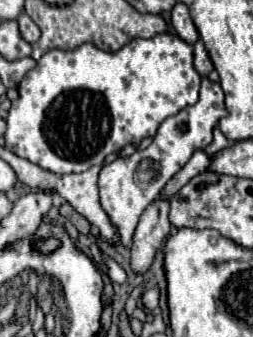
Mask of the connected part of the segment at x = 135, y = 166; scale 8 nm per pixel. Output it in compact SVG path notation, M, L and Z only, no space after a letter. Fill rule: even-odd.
M203 77L199 89L199 101L195 105L189 105L187 109L181 109L175 117L163 121L159 133L155 135L153 143L147 149L137 151L129 157L117 157L115 161L105 163L101 167L99 171L101 207L111 217L113 225L119 229L121 247L131 245L131 237L135 233L141 213L155 197L159 197L165 183L191 159L191 155L197 149L205 149L213 141L213 127L225 113L227 111L223 105L221 85Z

